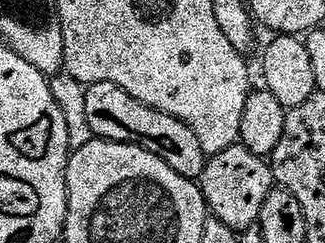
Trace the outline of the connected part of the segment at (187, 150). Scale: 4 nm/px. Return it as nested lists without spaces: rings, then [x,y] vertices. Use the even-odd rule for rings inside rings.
[[[110,82],[87,85],[85,96],[87,121],[96,138],[113,140],[119,144],[136,144],[162,158],[162,162],[178,170],[182,178],[199,181],[200,175],[204,173],[206,157],[198,142],[198,134],[194,134],[194,130],[190,130],[186,122],[138,102],[130,94],[126,94],[126,90]]]

